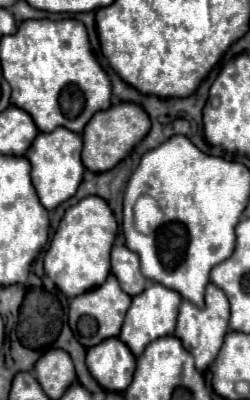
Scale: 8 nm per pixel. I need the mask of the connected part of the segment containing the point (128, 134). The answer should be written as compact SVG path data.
M120 102L104 112L96 112L92 120L86 124L82 132L84 148L82 148L82 162L92 172L106 172L114 168L128 152L134 148L136 142L140 142L150 130L150 118L148 114L134 102Z

